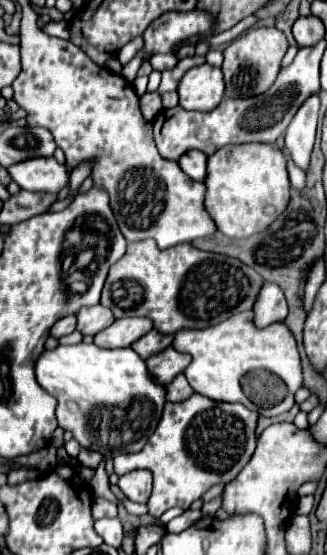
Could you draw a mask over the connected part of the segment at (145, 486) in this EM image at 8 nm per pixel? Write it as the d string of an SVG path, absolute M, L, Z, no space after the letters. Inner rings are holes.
M136 469L134 473L126 473L120 477L118 487L126 493L130 501L146 503L152 493L152 477L148 469Z

